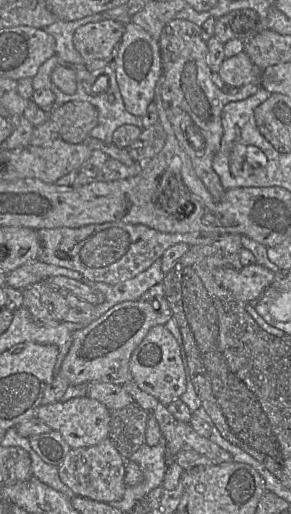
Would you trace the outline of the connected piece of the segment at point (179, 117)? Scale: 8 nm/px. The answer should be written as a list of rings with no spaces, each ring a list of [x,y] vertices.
[[[175,18],[164,26],[159,47],[163,76],[161,95],[168,120],[179,145],[190,158],[195,174],[203,182],[214,201],[220,202],[226,190],[214,171],[212,162],[220,149],[223,136],[221,113],[226,104],[245,100],[261,88],[261,70],[256,69],[253,79],[241,88],[230,89],[228,93],[221,91],[211,78],[207,42],[201,37],[200,27],[185,19]]]

